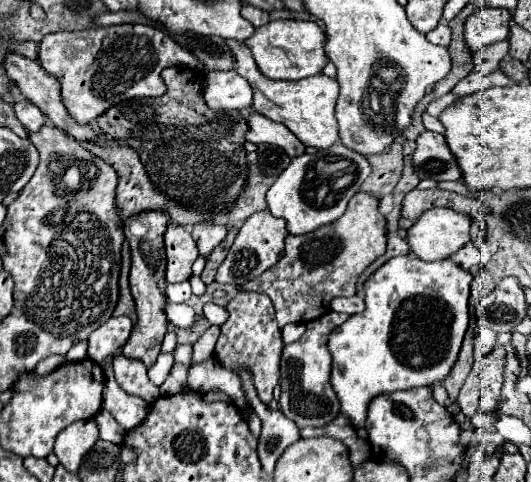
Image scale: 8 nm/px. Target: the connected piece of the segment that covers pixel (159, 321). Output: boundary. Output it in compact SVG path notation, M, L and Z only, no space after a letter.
M144 210L138 214L132 214L124 222L124 236L130 244L130 256L132 256L132 266L130 266L130 290L136 302L136 314L138 322L124 344L122 352L128 358L138 358L146 366L152 366L160 354L160 344L166 334L168 320L164 318L164 304L166 304L166 280L164 280L164 270L166 270L166 256L164 256L164 232L170 216L164 210Z

